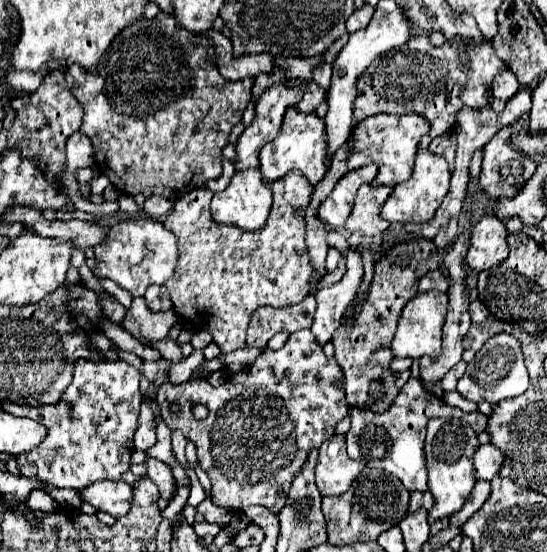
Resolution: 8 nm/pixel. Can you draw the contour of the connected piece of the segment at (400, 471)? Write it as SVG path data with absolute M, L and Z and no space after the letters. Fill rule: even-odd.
M408 389L400 391L400 397L394 399L388 411L384 413L372 413L368 409L358 409L354 407L350 411L352 417L352 427L346 433L346 443L348 443L348 455L352 459L364 461L366 467L376 467L384 469L386 473L392 473L400 477L404 487L408 491L426 491L426 457L424 457L424 437L426 437L426 423L432 417L458 417L464 419L476 429L476 433L482 433L486 429L488 417L482 415L480 411L474 413L462 413L456 407L448 407L440 399L434 401L424 401L420 393L408 393Z

